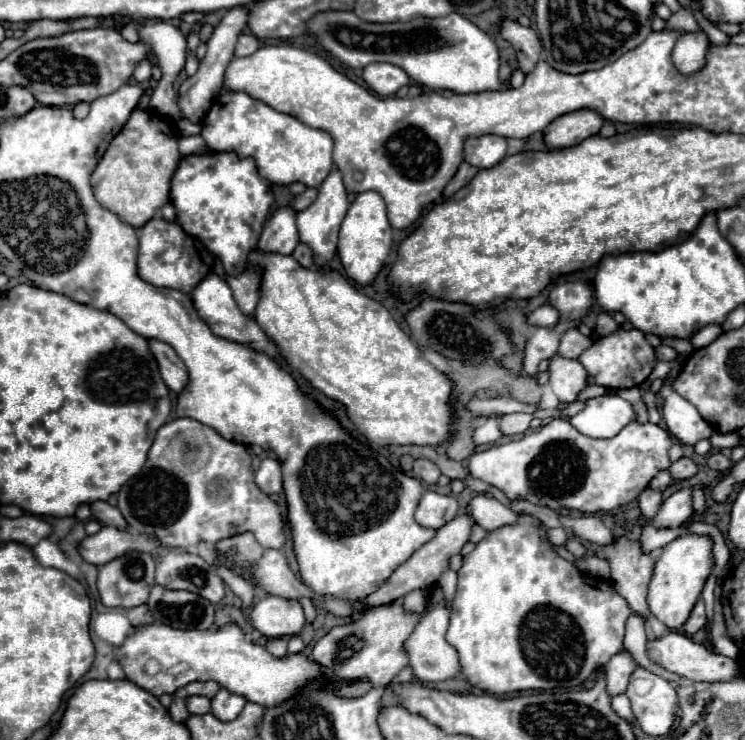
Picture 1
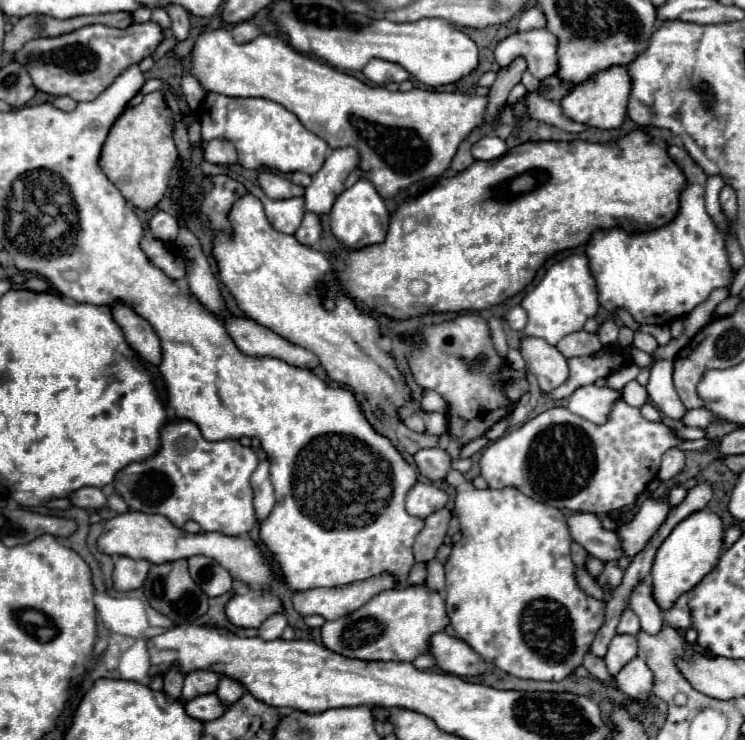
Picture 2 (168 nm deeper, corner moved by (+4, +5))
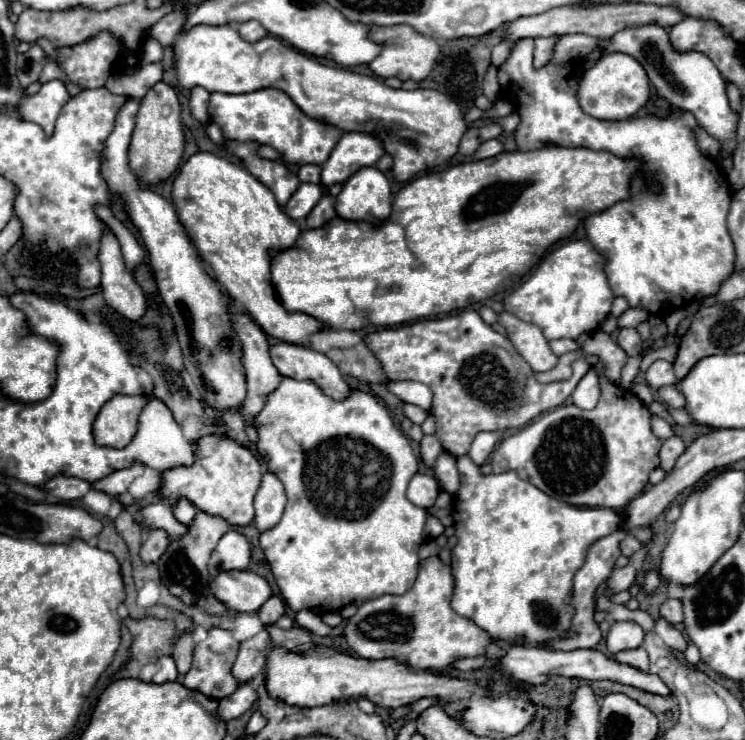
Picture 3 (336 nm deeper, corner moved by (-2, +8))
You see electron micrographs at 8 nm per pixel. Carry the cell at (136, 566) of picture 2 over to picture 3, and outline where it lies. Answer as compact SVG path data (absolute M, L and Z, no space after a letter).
M158 528L150 530L148 536L146 536L146 542L144 542L142 550L140 550L142 560L158 562L160 556L164 554L164 550L168 548L168 544L170 544L170 538L168 538L166 530L158 530Z

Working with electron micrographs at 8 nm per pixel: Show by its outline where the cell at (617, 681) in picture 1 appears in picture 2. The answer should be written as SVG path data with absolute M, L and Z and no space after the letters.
M616 635L604 657L608 673L612 677L616 677L620 673L620 669L636 657L636 651L638 651L638 641L634 635Z

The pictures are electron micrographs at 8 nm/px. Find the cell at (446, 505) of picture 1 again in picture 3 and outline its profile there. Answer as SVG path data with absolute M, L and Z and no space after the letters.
M414 474L414 478L408 484L408 500L420 508L430 508L440 494L438 480L428 474Z

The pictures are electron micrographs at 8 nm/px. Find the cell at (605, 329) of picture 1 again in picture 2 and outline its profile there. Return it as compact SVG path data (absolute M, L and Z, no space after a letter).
M606 319L604 323L600 323L596 335L598 335L598 339L600 339L602 345L616 343L616 339L618 339L618 325L612 319Z

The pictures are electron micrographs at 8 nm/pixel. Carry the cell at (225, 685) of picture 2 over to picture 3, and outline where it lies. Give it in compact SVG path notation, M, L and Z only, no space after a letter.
M262 630L260 634L244 640L238 650L238 658L234 662L232 674L242 684L258 676L266 666L266 654L270 650L270 634Z

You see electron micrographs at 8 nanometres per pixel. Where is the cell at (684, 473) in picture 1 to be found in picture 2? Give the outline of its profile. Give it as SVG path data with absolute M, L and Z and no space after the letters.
M674 447L674 449L666 451L666 457L662 457L658 479L660 481L668 481L668 479L676 477L682 469L684 469L684 453Z

